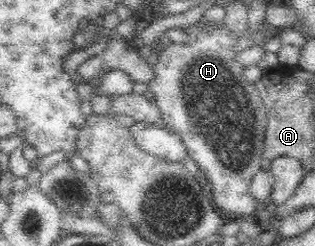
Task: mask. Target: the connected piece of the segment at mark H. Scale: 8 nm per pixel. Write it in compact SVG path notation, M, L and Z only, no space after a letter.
M197 20L185 29L185 41L175 43L166 42L166 47L158 53L158 61L151 66L152 75L146 81L155 107L159 110L162 122L170 130L181 135L188 156L193 159L199 172L206 178L208 189L213 202L223 212L227 219L254 220L255 211L260 204L252 196L249 181L261 167L262 151L267 125L267 108L257 86L249 83L243 74L244 67L237 60L237 55L248 47L265 45L269 39L278 35L279 28L263 21L258 28L247 27L242 34L231 32L223 21L219 25L203 25Z

